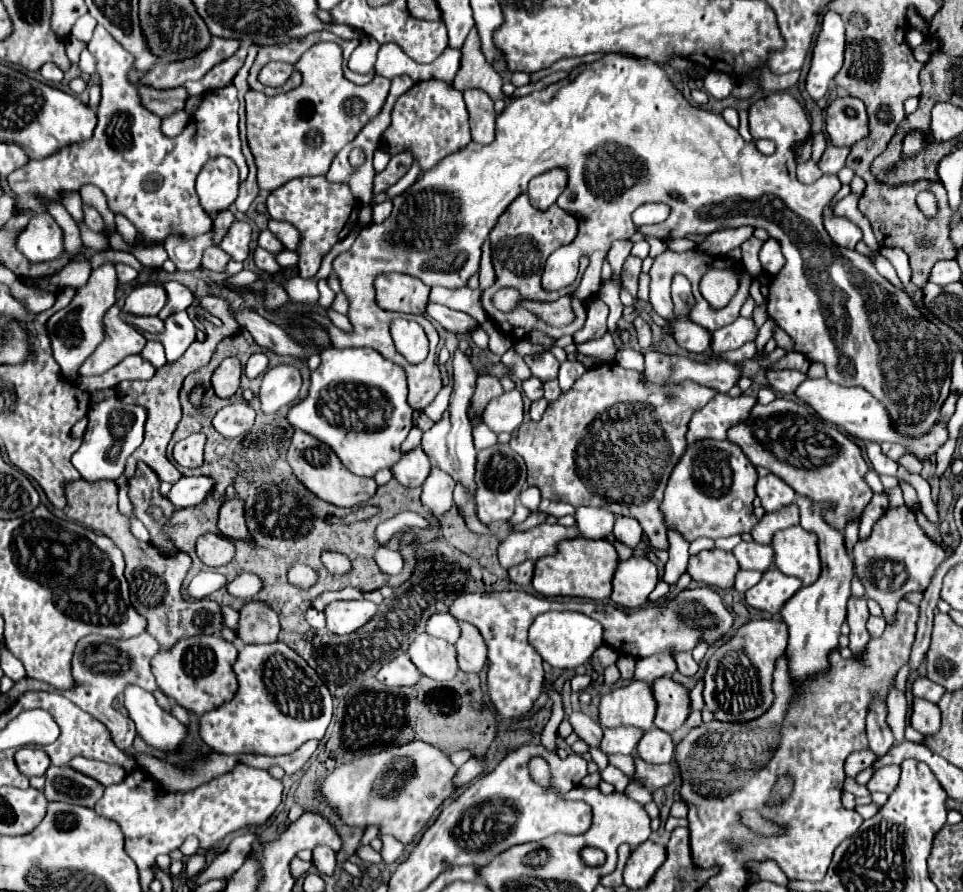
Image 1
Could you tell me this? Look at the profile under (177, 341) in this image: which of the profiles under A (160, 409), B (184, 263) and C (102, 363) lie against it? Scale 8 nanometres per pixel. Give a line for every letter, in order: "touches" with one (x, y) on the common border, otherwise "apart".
A: touches (183, 352)
B: apart
C: touches (140, 334)

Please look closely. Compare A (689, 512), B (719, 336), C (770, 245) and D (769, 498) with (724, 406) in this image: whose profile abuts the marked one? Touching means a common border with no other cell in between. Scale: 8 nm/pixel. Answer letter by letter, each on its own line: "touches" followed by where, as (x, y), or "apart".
A: touches (706, 439)
B: apart
C: apart
D: apart

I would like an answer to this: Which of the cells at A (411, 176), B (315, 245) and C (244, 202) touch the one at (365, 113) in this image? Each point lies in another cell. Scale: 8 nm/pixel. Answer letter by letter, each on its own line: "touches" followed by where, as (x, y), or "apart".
A: apart
B: touches (298, 177)
C: touches (256, 170)

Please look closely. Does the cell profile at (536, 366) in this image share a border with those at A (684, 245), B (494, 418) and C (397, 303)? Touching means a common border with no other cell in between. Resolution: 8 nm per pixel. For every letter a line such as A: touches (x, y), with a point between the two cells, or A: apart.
A: apart
B: apart
C: apart

